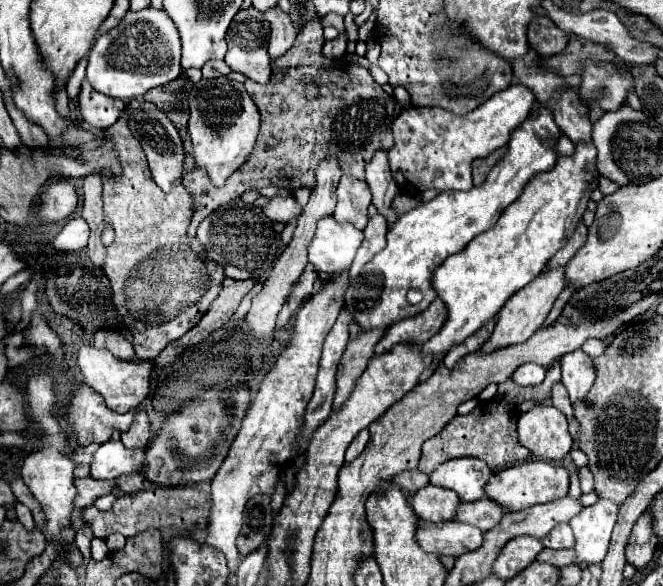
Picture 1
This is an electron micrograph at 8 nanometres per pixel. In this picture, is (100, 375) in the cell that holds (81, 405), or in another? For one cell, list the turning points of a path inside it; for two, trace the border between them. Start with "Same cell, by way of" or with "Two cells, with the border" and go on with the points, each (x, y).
Two cells, with the border (83, 385), (89, 386), (94, 392), (100, 394), (101, 399), (104, 399), (106, 406), (110, 410), (120, 414), (129, 411), (134, 412)

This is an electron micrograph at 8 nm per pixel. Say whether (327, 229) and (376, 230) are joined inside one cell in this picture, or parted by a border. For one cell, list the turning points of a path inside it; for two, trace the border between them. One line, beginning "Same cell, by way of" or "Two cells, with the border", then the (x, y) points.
Two cells, with the border (348, 271), (349, 268), (351, 268), (352, 262), (355, 260), (360, 244), (363, 242), (363, 231)

